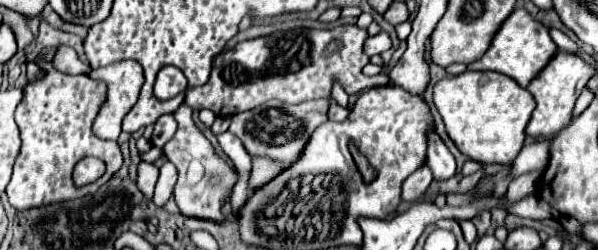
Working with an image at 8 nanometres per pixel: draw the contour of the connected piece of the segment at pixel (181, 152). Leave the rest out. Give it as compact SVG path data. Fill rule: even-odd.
M183 103L175 111L175 119L179 123L177 133L173 139L163 147L163 155L177 167L179 179L173 191L173 197L179 205L179 211L189 217L203 217L211 221L223 221L223 215L219 211L225 195L231 191L237 173L225 165L223 159L219 159L211 147L211 143L205 139L205 135L199 131L199 127L191 119L191 107Z

